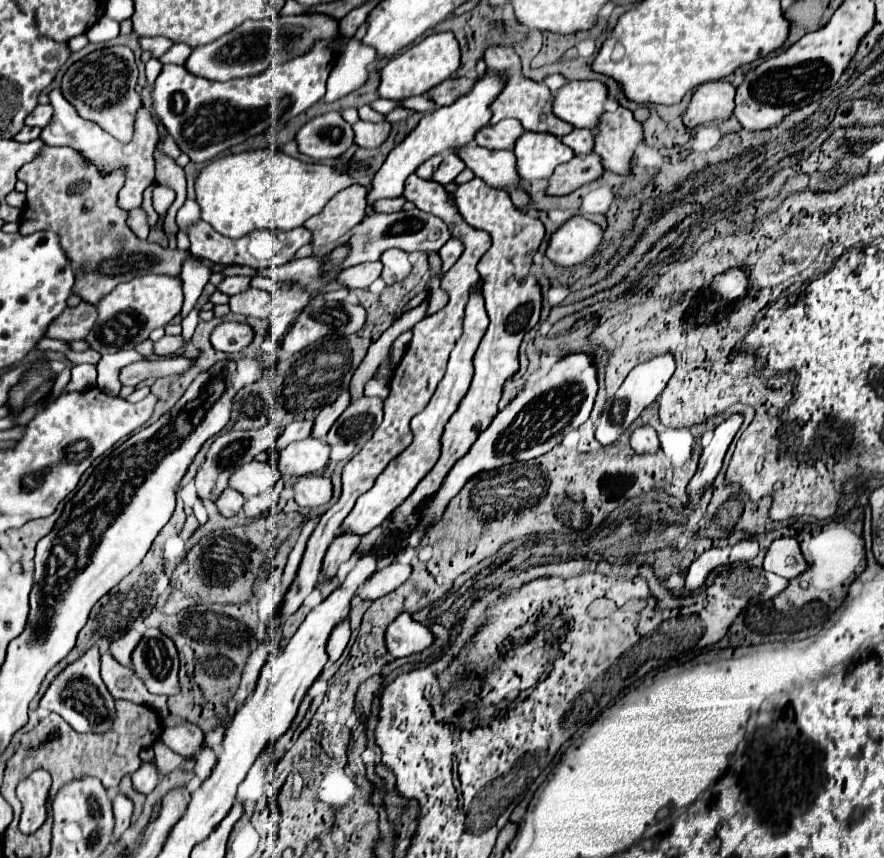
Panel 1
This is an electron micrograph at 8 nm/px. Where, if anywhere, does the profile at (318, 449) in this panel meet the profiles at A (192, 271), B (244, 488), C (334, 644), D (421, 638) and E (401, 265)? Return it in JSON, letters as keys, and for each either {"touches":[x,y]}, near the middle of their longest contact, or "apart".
{"A":"apart","B":{"touches":[278,469]},"C":"apart","D":"apart","E":"apart"}

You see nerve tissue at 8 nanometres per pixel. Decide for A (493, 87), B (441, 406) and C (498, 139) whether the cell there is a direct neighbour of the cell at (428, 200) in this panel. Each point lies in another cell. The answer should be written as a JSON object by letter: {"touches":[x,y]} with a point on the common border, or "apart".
{"A":{"touches":[404,182]},"B":{"touches":[419,412]},"C":"apart"}

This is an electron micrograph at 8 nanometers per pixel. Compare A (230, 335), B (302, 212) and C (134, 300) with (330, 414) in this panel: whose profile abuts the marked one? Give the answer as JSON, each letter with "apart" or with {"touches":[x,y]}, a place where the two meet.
{"A":"apart","B":"apart","C":"apart"}

